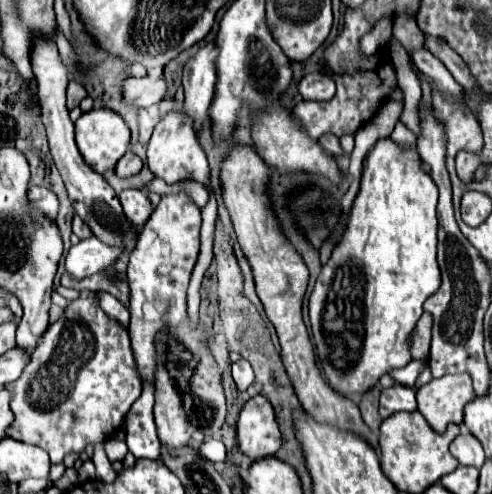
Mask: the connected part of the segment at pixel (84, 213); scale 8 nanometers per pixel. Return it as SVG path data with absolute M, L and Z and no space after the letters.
M38 36L32 42L32 58L30 60L32 60L32 68L34 68L32 72L36 76L38 98L40 98L40 108L42 108L42 122L46 126L50 152L52 152L54 164L66 184L68 196L74 202L74 210L90 226L90 230L96 238L100 238L102 242L112 244L112 246L122 246L124 248L122 260L126 260L128 254L132 252L132 248L136 246L136 232L132 230L130 220L124 216L122 206L120 206L118 196L112 190L112 186L98 172L94 172L78 152L78 146L74 142L74 124L70 122L68 108L66 108L68 68L62 62L62 56L60 56L54 40L48 36L42 36L42 38Z

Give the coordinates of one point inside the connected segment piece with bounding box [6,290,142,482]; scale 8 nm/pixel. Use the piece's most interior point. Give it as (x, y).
(81, 382)

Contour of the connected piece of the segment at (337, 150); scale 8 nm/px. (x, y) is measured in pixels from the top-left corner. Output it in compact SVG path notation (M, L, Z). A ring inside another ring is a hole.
M324 134L322 138L320 138L320 144L330 152L330 154L334 154L334 156L344 156L344 150L340 148L340 140L334 136L334 134Z

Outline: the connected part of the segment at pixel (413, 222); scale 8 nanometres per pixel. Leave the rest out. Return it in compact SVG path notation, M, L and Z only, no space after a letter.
M382 138L372 146L364 160L360 192L352 204L344 234L330 260L322 266L310 294L310 324L316 352L328 384L336 392L344 396L362 394L376 386L382 374L410 362L408 338L422 316L424 300L440 286L440 268L436 262L436 202L438 188L430 174L422 170L416 148L400 146L392 138Z

